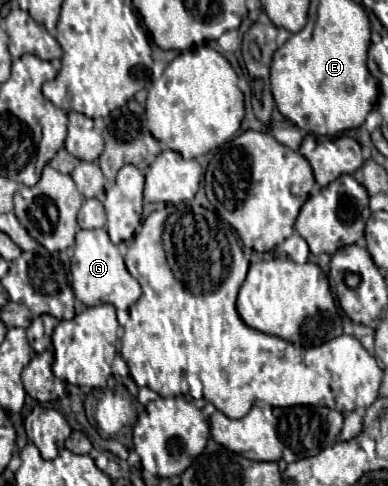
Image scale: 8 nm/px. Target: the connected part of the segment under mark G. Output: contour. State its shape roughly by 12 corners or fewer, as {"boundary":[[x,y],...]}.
{"boundary":[[104,228],[80,230],[72,290],[123,328],[142,294]]}

